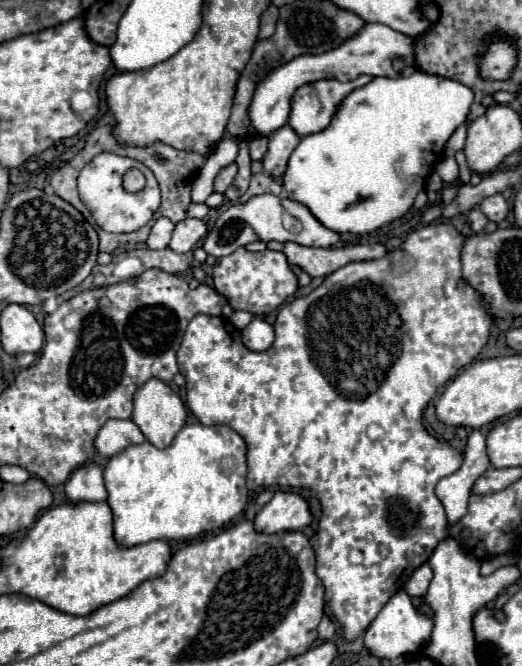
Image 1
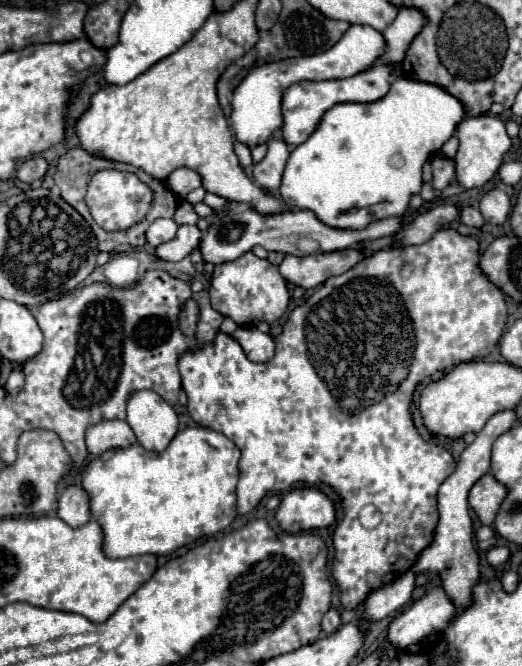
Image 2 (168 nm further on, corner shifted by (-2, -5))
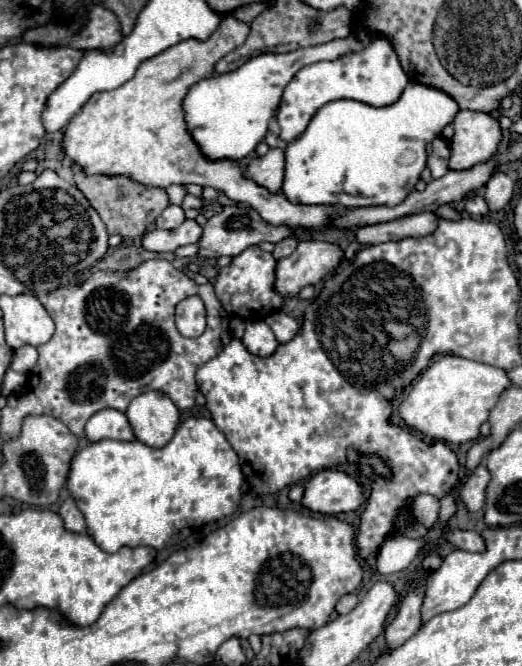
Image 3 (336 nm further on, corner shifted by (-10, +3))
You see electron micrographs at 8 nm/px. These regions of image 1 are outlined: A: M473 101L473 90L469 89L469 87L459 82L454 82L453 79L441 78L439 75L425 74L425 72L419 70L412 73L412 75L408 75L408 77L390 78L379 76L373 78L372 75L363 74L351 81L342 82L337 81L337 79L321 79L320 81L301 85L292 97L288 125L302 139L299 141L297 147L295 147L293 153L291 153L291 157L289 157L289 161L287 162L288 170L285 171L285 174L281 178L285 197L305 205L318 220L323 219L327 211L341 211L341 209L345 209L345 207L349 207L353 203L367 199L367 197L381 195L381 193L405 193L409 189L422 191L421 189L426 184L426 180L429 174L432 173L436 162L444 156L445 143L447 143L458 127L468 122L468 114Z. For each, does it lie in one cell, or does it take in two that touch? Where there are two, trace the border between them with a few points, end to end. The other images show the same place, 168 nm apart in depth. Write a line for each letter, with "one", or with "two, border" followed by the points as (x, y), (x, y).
A: two, border (374, 78), (363, 86), (351, 90), (340, 101), (326, 126), (321, 130), (302, 137)

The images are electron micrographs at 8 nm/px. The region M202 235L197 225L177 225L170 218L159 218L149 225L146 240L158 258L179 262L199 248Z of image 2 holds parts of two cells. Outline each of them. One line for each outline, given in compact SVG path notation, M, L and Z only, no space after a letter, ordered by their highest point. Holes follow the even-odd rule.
M159 218L154 220L146 232L148 247L154 250L161 244L173 240L177 234L178 225L170 218Z
M178 225L175 238L155 248L154 254L169 262L179 262L199 248L202 235L197 225Z

